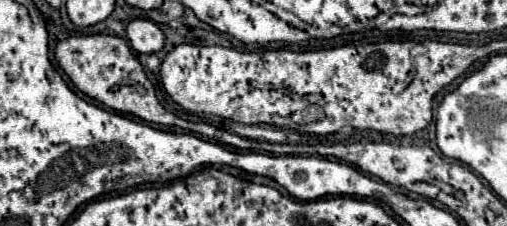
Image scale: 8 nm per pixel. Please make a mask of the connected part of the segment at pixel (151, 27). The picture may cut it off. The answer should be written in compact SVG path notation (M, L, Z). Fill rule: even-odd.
M132 19L126 27L126 35L136 53L150 55L164 47L164 33L156 23L146 19Z

